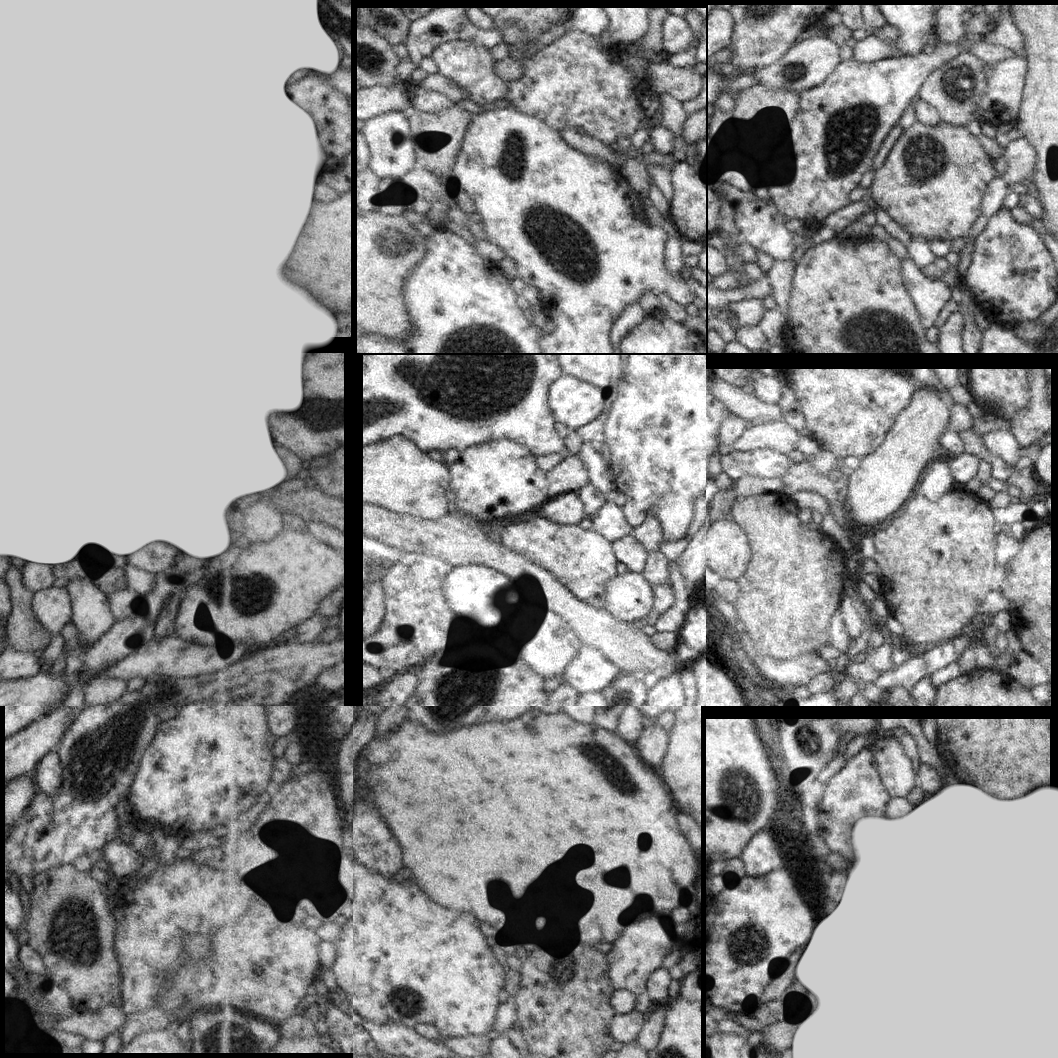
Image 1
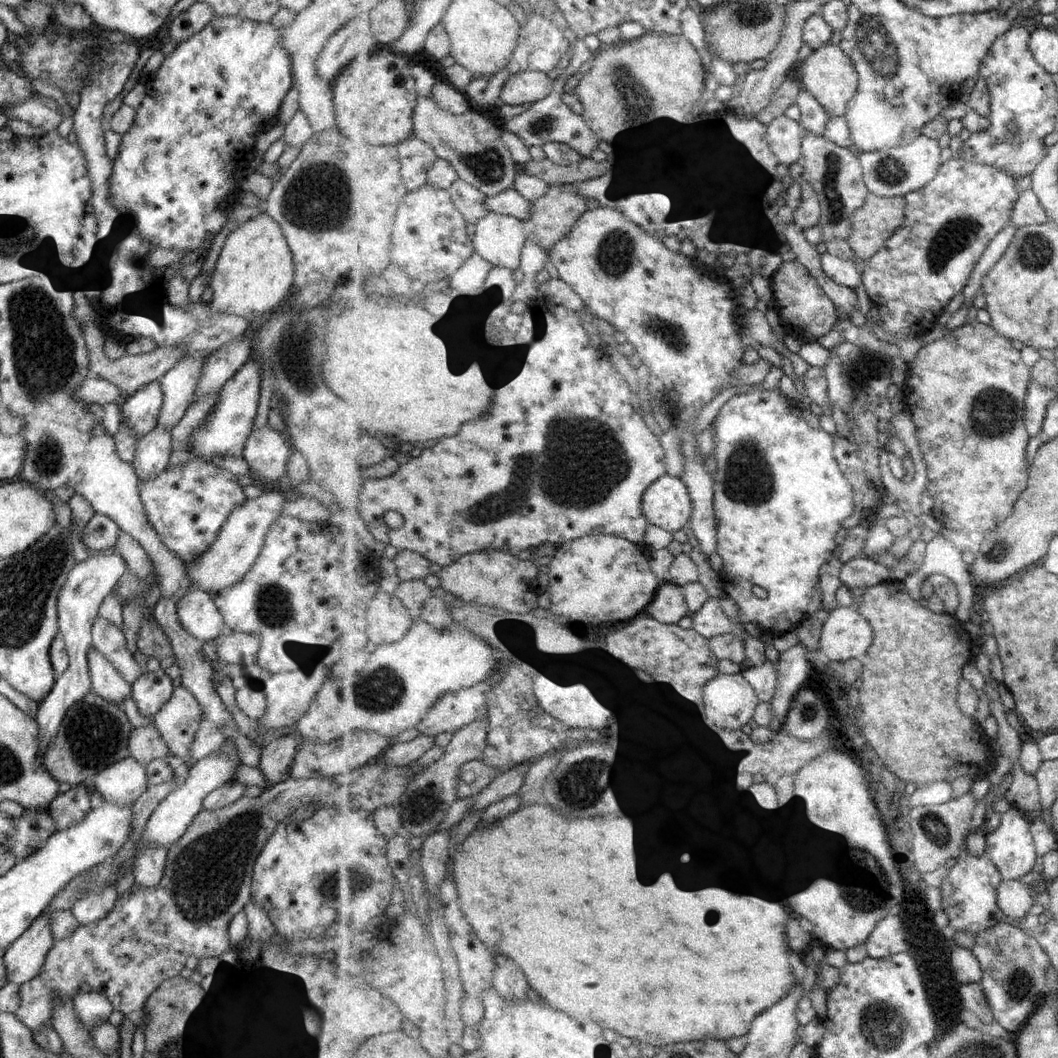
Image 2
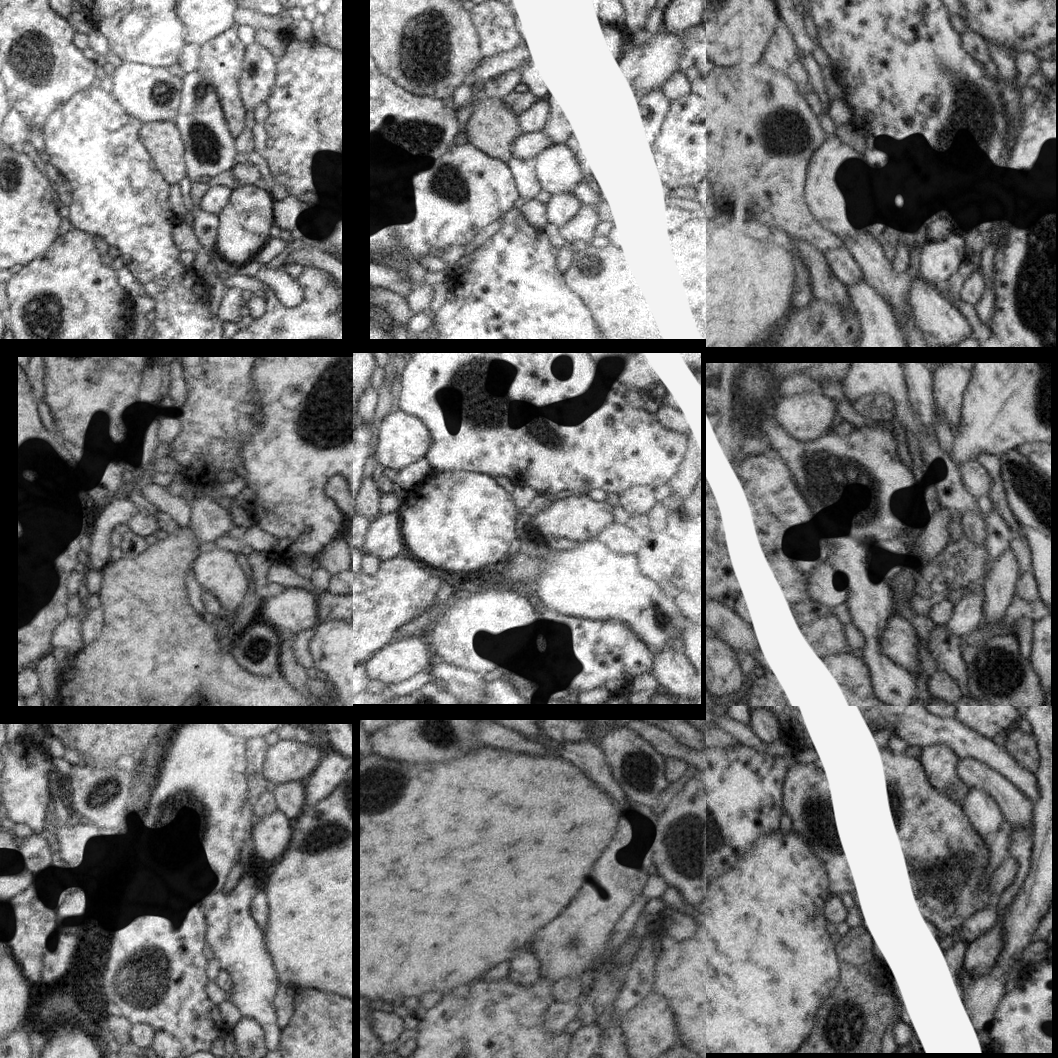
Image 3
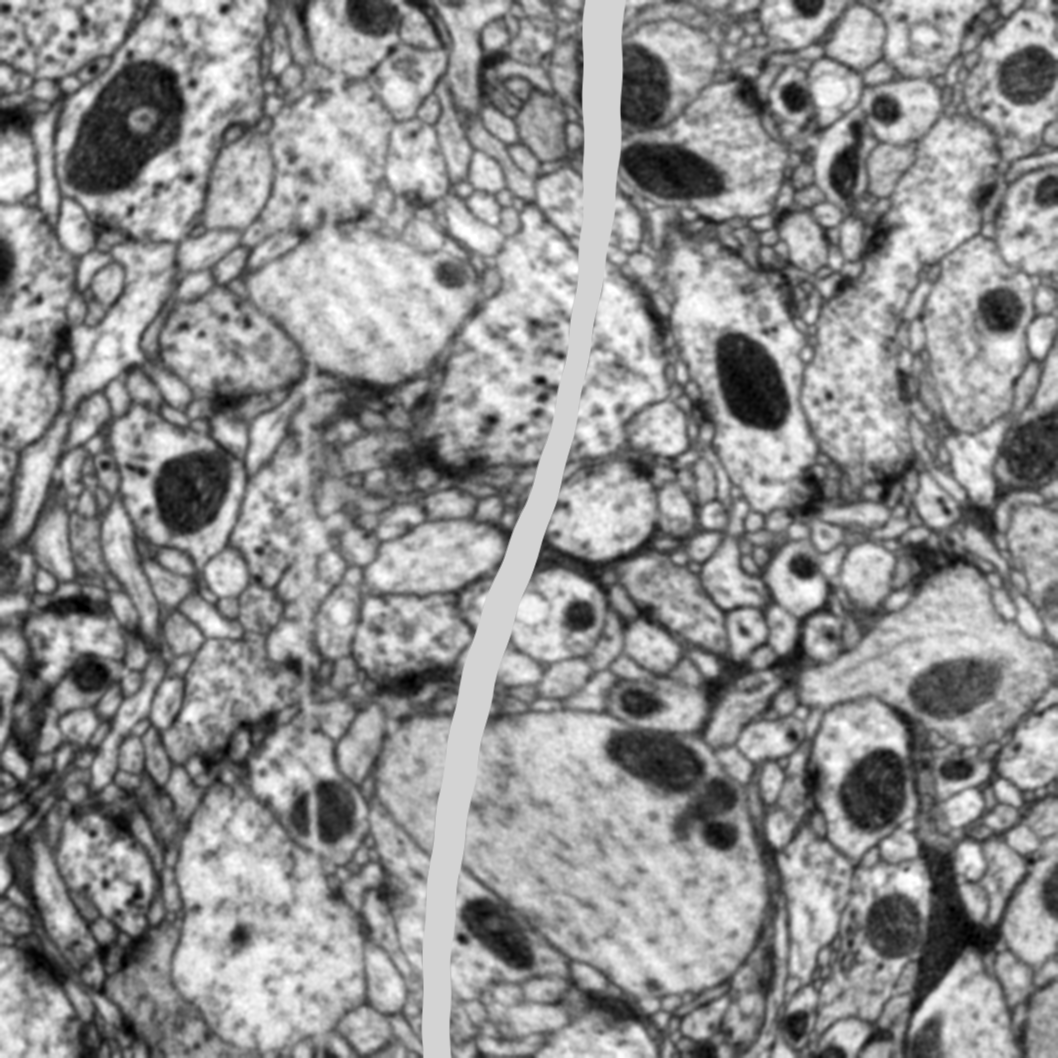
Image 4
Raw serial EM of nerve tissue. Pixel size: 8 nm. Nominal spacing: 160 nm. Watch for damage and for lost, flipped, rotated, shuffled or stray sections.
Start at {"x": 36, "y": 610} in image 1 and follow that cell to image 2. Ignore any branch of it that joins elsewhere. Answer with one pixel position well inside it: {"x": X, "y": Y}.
{"x": 177, "y": 722}

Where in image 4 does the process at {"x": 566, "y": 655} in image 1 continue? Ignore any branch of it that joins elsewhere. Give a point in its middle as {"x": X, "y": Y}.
{"x": 651, "y": 645}

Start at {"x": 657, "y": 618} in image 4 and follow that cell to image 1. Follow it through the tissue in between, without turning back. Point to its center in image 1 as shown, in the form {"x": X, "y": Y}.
{"x": 584, "y": 560}

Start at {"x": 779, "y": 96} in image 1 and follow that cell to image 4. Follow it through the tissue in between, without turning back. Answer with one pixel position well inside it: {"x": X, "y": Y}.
{"x": 889, "y": 164}

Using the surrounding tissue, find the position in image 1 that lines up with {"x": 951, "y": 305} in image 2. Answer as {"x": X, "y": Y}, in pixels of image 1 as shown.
{"x": 845, "y": 211}

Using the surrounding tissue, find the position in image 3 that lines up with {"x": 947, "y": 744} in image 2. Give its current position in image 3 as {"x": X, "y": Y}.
{"x": 116, "y": 683}

